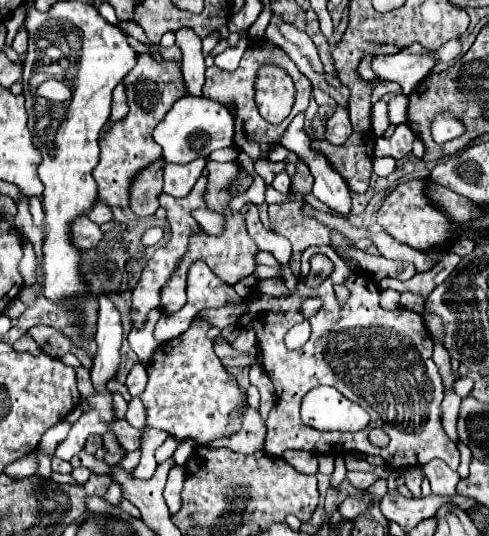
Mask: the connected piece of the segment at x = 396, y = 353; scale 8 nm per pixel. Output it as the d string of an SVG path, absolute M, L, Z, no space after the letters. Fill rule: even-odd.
M309 247L303 257L301 257L301 277L309 275L309 259L315 253L323 253L333 261L333 271L331 275L315 289L307 287L303 281L297 283L297 289L291 291L288 297L283 299L275 299L269 295L255 295L249 301L249 313L243 315L239 319L239 327L243 329L253 329L257 333L257 347L263 351L263 369L267 371L273 387L275 387L275 407L269 413L267 419L267 437L265 437L265 451L271 455L281 457L283 451L289 449L303 449L303 451L311 451L317 455L343 455L343 453L353 453L353 451L361 451L365 455L379 455L385 459L385 463L393 469L393 471L407 471L409 467L425 465L431 459L443 459L451 469L459 467L459 449L455 447L455 443L447 437L447 433L443 431L441 425L441 401L443 401L443 383L441 383L441 375L437 365L433 363L431 355L433 355L433 341L431 335L425 327L425 321L421 315L417 315L415 311L409 309L395 309L395 311L385 311L379 307L379 289L377 285L365 275L365 273L355 273L347 267L347 263L335 253L333 247ZM333 285L345 285L349 289L349 299L345 303L339 303L335 297L335 289ZM305 297L321 297L323 299L323 307L321 311L309 319L311 325L311 337L309 341L295 351L289 351L285 347L285 333L303 321L299 308ZM319 385L329 385L335 387L337 391L341 391L343 397L351 399L353 403L359 403L369 415L371 415L371 427L381 427L385 429L385 433L389 433L391 443L385 449L377 449L369 443L367 439L367 431L357 431L357 433L325 433L325 431L315 431L311 427L307 427L301 417L299 417L299 407L301 407L301 399L307 391L311 391L313 387Z

